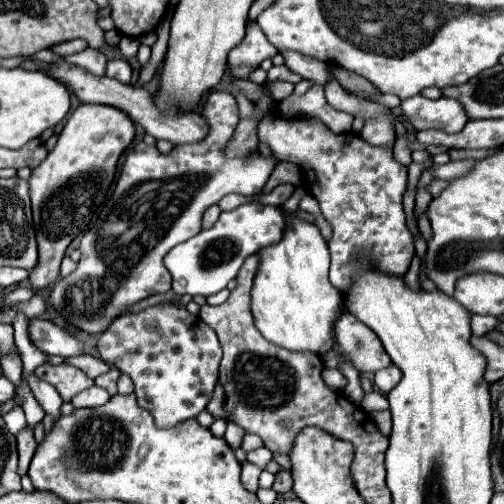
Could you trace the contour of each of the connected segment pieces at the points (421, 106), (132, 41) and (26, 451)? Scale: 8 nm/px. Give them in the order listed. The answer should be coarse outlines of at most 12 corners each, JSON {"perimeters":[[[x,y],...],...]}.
{"perimeters":[[[413,96],[401,102],[419,130],[461,132],[467,122],[457,100]],[[123,35],[118,44],[122,57],[137,54],[139,38]],[[25,426],[17,434],[19,476],[27,474],[37,442]]]}

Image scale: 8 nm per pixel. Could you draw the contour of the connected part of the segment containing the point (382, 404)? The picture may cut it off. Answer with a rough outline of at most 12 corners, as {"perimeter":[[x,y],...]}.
{"perimeter":[[377,391],[365,393],[362,408],[368,412],[388,410],[389,403]]}

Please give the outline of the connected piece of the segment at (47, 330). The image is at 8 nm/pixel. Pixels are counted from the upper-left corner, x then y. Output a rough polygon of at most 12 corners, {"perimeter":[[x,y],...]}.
{"perimeter":[[29,320],[29,338],[45,354],[79,356],[83,344],[51,324]]}

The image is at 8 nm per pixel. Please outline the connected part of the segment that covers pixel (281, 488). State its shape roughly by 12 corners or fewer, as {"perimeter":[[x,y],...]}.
{"perimeter":[[289,470],[275,474],[273,488],[277,494],[291,490]]}

